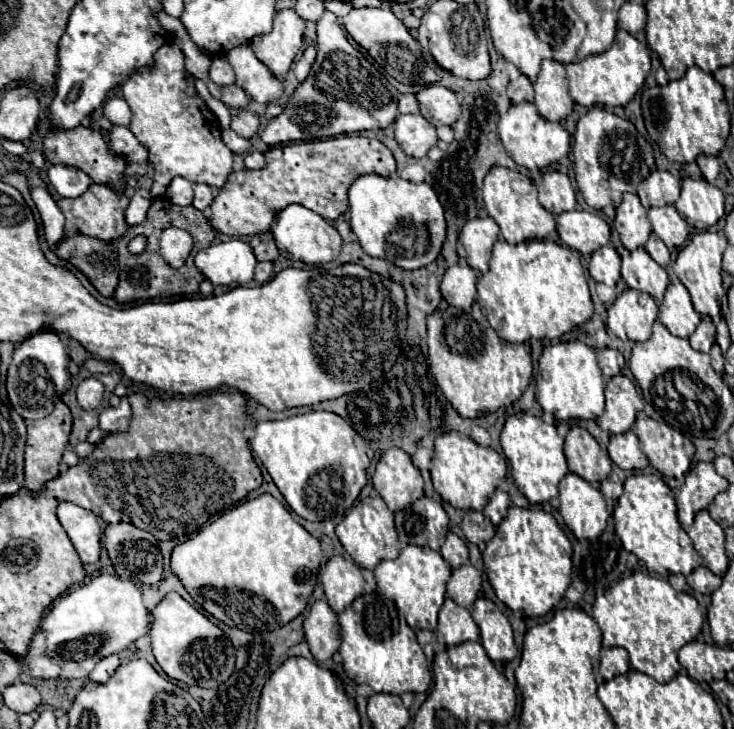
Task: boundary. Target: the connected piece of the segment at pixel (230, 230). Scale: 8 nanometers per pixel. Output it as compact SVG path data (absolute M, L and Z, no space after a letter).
M343 135L329 139L315 139L273 147L267 155L267 167L259 171L243 169L231 173L227 185L213 199L209 211L209 225L229 237L247 237L265 233L271 227L277 211L289 203L305 205L327 221L337 219L347 211L347 191L351 183L365 173L379 173L385 177L395 175L393 153L379 141L361 135Z

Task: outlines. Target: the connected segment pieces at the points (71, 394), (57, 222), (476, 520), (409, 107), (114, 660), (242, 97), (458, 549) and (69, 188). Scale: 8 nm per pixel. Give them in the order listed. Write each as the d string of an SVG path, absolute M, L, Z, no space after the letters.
M71 387L61 399L65 401L65 405L67 405L67 407L71 409L71 413L73 413L73 431L71 431L69 443L71 443L71 445L77 445L79 441L85 441L85 439L87 439L87 435L89 435L89 431L91 431L93 427L97 427L97 415L99 415L99 411L97 411L97 409L85 411L85 409L77 403L75 387Z
M37 187L31 191L31 197L39 209L41 221L43 221L43 233L45 233L45 241L49 245L49 249L55 249L57 243L63 239L63 223L65 217L59 211L59 207L55 205L55 199L51 197L51 193L43 187Z
M465 511L463 521L461 521L461 531L467 537L467 541L471 541L479 547L495 535L493 523L479 511Z
M401 95L399 97L399 113L419 113L419 103L415 95Z
M109 655L109 657L103 657L97 665L95 665L95 669L89 673L89 679L91 681L95 681L95 683L105 683L113 673L115 673L115 669L119 667L119 657L117 655Z
M229 85L229 87L223 87L221 101L229 109L245 109L249 105L249 95L245 95L245 91L241 91L241 87Z
M449 533L447 539L445 539L445 545L441 547L441 557L455 569L455 567L461 567L465 563L469 563L469 553L467 553L467 547L465 543L455 535L455 533Z
M53 165L49 169L49 181L61 197L79 197L93 183L81 169L67 165Z

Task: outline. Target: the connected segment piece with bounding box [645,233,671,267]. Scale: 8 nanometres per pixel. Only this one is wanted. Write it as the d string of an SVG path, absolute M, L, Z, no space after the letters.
M651 233L649 241L645 243L645 251L647 251L647 253L649 253L661 267L665 267L665 265L671 261L671 255L669 255L665 243L663 243L655 233Z

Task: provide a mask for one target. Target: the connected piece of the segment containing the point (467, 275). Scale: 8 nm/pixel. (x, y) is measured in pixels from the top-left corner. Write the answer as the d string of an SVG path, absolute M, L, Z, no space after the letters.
M459 261L457 265L449 267L441 281L441 293L449 305L469 311L469 307L473 305L473 301L477 297L475 271L465 261Z

